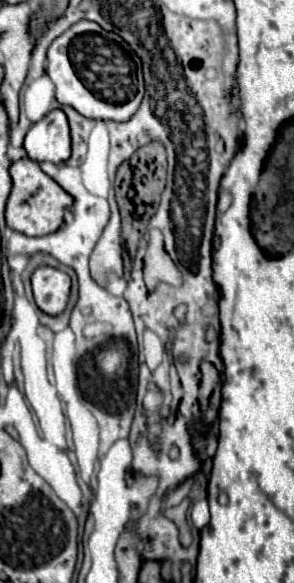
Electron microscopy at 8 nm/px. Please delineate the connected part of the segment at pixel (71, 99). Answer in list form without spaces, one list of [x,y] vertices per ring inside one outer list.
[[[86,19],[52,41],[46,55],[46,73],[56,85],[56,99],[88,119],[124,123],[138,111],[146,91],[142,63],[122,37]]]

